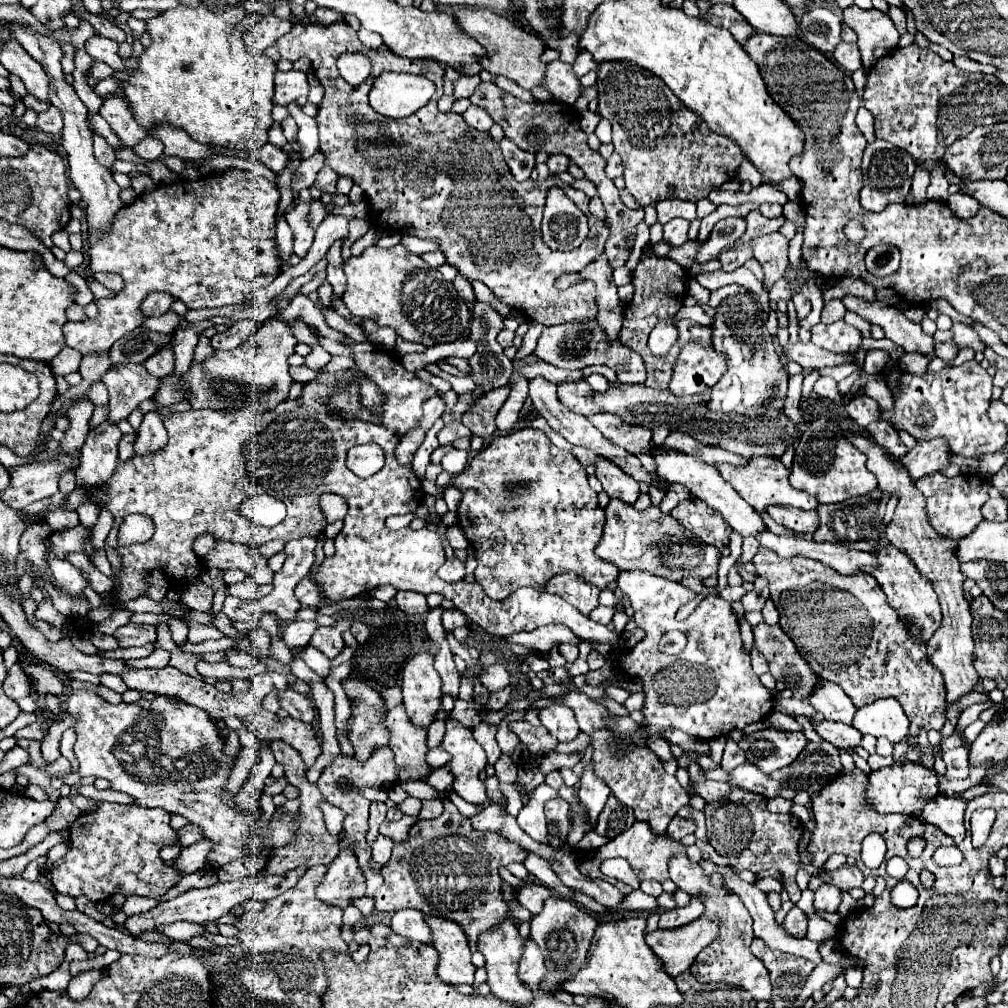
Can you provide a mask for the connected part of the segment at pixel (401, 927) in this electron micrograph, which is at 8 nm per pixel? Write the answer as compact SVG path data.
M417 909L395 911L395 915L391 917L391 929L397 935L407 937L411 941L419 941L419 943L431 943L433 941L433 931L427 925L425 915Z

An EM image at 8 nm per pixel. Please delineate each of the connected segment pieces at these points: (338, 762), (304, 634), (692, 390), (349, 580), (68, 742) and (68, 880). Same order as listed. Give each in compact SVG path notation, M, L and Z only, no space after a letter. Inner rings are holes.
M375 747L373 753L369 755L369 759L367 759L365 763L357 761L355 755L343 755L343 753L339 753L339 755L323 769L323 773L321 773L319 781L317 781L317 787L319 787L319 791L323 793L323 797L325 797L331 805L335 805L335 807L339 807L339 809L343 809L343 811L347 813L347 817L345 817L345 821L343 821L345 837L343 837L341 845L343 845L343 847L355 845L355 851L357 851L357 857L359 857L359 865L363 867L363 873L365 873L365 877L367 877L367 895L371 895L371 897L373 897L375 891L381 887L383 879L381 879L379 873L373 873L373 871L369 869L371 849L369 849L369 845L365 843L365 831L367 831L367 817L369 817L369 805L371 805L371 803L359 795L359 789L363 789L363 787L389 789L389 787L393 787L393 785L397 783L397 775L399 775L399 767L397 767L397 763L395 763L395 759L393 759L393 751L391 751L389 747Z
M295 621L285 631L285 643L289 649L297 649L309 643L313 631L317 629L317 621Z
M689 343L675 367L673 367L673 379L671 379L671 393L675 397L683 395L697 395L703 393L707 387L717 383L725 371L725 357L717 355L711 347Z
M351 371L321 375L305 383L303 395L297 401L285 399L275 411L267 411L261 415L253 411L191 409L165 417L164 425L168 434L165 449L149 457L131 457L125 463L119 461L113 477L103 485L103 489L107 491L107 509L115 515L115 525L107 537L107 545L119 551L123 563L121 571L113 577L115 587L111 593L111 601L115 605L123 605L137 597L145 597L149 585L143 573L151 571L161 571L175 591L201 581L201 575L207 571L207 567L203 559L199 559L193 551L193 543L201 535L213 535L217 541L247 543L255 547L283 537L283 525L261 527L239 513L241 503L257 493L273 495L287 505L285 521L295 519L295 539L311 531L311 519L315 537L325 525L319 509L319 495L325 489L331 493L339 493L349 501L343 529L335 537L335 555L325 557L319 569L311 573L325 599L341 601L357 597L361 593L371 593L371 589L383 585L393 585L397 589L419 591L425 595L445 595L461 613L467 615L471 623L479 623L479 627L485 633L495 635L495 639L555 623L567 625L583 641L611 645L623 643L623 635L617 635L605 625L591 621L559 595L521 587L507 599L497 601L487 597L477 582L467 583L462 580L445 583L437 577L437 567L443 565L445 551L433 531L415 531L411 527L389 531L385 527L385 519L389 515L413 513L423 501L425 493L411 467L403 467L393 459L393 449L399 439L397 435L373 423L347 425L337 419L337 415L327 413L327 407L323 403L333 393L333 385L345 383L351 377ZM369 441L377 443L385 451L385 467L369 479L361 479L347 469L345 457L353 445ZM131 513L147 515L155 525L155 533L145 543L121 545L119 527Z
M71 727L64 731L60 744L60 751L62 756L64 756L71 764L72 771L79 771L79 763L75 757L73 746L76 741L76 732Z
M99 803L97 811L79 815L69 827L71 843L65 863L51 869L53 887L57 893L85 895L91 901L105 901L113 893L159 899L183 877L181 871L167 867L159 857L163 845L175 845L177 841L169 817L165 809L119 803Z

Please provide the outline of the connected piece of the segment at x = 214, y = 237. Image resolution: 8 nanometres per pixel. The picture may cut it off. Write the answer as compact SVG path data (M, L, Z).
M229 167L223 173L213 173L197 181L179 179L171 185L159 185L149 193L139 195L133 203L125 205L113 227L107 231L93 233L91 241L91 269L119 273L125 281L121 293L113 299L99 299L99 317L81 323L65 323L63 333L67 345L85 355L109 353L113 343L125 333L143 325L141 303L149 293L169 293L183 301L187 309L223 307L233 303L243 303L247 297L265 285L269 285L281 273L281 261L275 247L275 215L279 209L279 191L275 185L251 171Z

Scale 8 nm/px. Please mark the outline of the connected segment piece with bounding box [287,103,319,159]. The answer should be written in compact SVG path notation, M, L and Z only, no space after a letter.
M291 103L289 107L291 117L295 119L295 123L299 125L299 145L301 145L301 157L309 159L311 155L315 155L319 151L319 135L317 135L317 121L313 117L307 117L295 103Z

